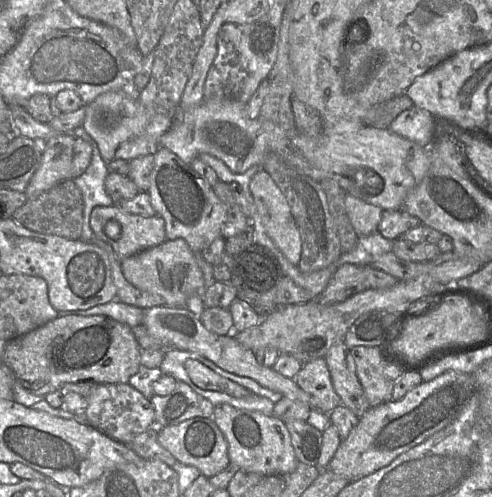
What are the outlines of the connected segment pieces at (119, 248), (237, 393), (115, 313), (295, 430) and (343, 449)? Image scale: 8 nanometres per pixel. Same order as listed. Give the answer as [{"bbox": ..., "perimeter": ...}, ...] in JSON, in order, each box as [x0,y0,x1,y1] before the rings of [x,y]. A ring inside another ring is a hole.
[{"bbox":[90,205,166,261],"perimeter":[[[119,205],[96,206],[91,211],[90,227],[94,237],[109,244],[119,261],[163,243],[166,238],[165,223],[158,214],[145,217],[123,210]]]},{"bbox":[184,360,253,398],"perimeter":[[[187,360],[184,363],[184,369],[195,386],[202,390],[218,391],[235,398],[242,398],[253,394],[237,383],[214,373],[198,361]]]},{"bbox":[56,299,144,327],"perimeter":[[[114,299],[108,303],[94,306],[87,310],[67,310],[58,311],[56,318],[68,316],[68,315],[79,315],[79,316],[93,316],[93,315],[105,315],[112,319],[124,323],[128,326],[137,327],[142,325],[144,318],[144,310],[125,304],[118,299]]]},{"bbox":[285,421,322,466],"perimeter":[[[287,421],[285,425],[290,433],[297,460],[309,466],[316,466],[322,447],[322,433],[307,421]]]},{"bbox":[326,371,475,481],"perimeter":[[[446,371],[429,382],[422,382],[398,401],[391,400],[370,408],[359,417],[348,437],[340,442],[326,469],[356,481],[389,465],[400,454],[455,420],[475,392],[472,374]]]}]

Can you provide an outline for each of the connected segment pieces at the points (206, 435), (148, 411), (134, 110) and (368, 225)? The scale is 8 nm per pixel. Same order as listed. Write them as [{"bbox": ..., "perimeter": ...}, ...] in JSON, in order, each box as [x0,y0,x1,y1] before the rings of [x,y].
[{"bbox":[157,417,230,478],"perimeter":[[[196,417],[178,425],[158,428],[157,440],[179,463],[195,467],[206,478],[217,475],[230,464],[227,441],[212,418]]]},{"bbox":[83,384,155,445],"perimeter":[[[99,384],[86,397],[83,421],[109,438],[128,445],[136,436],[155,426],[151,401],[129,384]]]},{"bbox":[82,92,149,164],"perimeter":[[[107,92],[85,105],[86,114],[82,128],[95,141],[102,159],[106,164],[115,159],[117,147],[124,141],[142,135],[149,124],[149,114],[140,101],[122,92]]]},{"bbox":[345,194,382,237],"perimeter":[[[351,194],[345,196],[345,208],[358,237],[367,236],[378,230],[382,208],[364,202]]]}]

